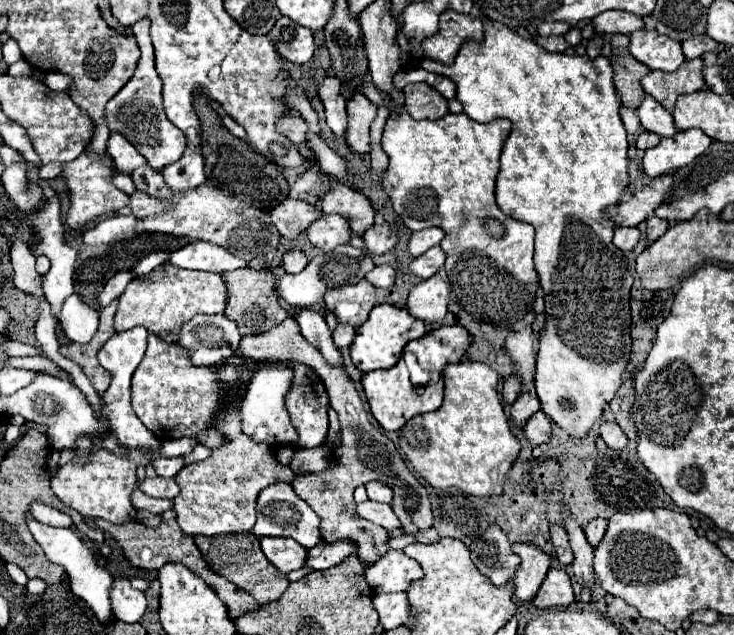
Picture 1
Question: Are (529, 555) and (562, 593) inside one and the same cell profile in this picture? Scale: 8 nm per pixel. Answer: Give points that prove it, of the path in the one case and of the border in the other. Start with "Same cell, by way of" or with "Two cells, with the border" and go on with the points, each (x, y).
Two cells, with the border (532, 603), (543, 581), (545, 581), (547, 573), (552, 568)

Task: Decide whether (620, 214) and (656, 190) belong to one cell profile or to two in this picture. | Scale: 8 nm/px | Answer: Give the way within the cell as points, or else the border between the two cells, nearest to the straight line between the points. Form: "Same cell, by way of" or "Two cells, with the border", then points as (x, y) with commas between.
Same cell, by way of (640, 206)

